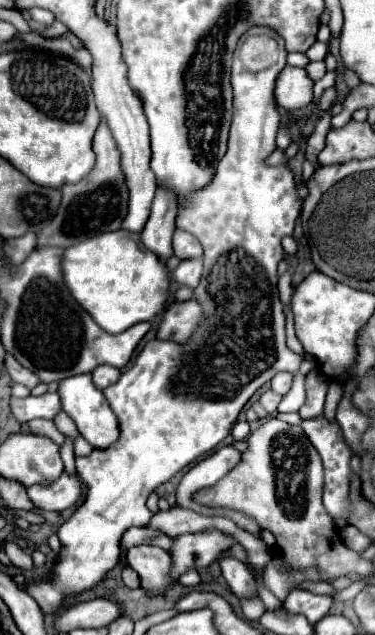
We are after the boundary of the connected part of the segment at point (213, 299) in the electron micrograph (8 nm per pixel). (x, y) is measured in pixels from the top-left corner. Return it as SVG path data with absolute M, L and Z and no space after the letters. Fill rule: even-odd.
M251 27L241 41L251 35L267 33L279 43L279 59L273 67L251 73L241 61L239 53L233 55L231 67L231 87L233 87L233 117L231 117L231 133L229 147L225 157L221 159L215 179L201 191L189 197L187 205L183 205L177 213L177 227L195 235L203 245L203 277L199 287L193 293L193 299L203 309L203 319L191 339L183 343L175 341L149 341L133 365L121 373L119 381L103 391L109 405L113 407L121 437L109 449L93 449L87 457L77 457L75 467L77 475L83 483L89 485L85 503L65 521L57 531L61 533L63 549L57 557L55 575L41 583L33 583L27 587L27 593L39 603L43 613L53 613L63 603L65 595L81 593L95 583L99 583L119 561L119 539L129 527L145 527L151 519L151 511L145 501L153 489L161 483L169 481L173 475L183 471L187 465L197 461L201 455L213 451L229 433L243 405L251 399L251 395L271 381L279 371L289 371L295 375L301 365L301 355L293 353L285 345L285 313L279 301L277 291L277 265L285 257L281 247L281 239L293 235L295 221L301 213L303 193L297 189L293 173L285 165L267 165L267 157L275 151L275 137L281 123L281 115L275 105L275 79L281 69L287 65L285 41L269 27Z

